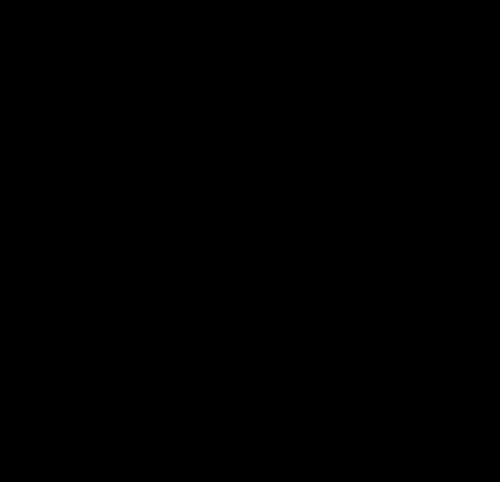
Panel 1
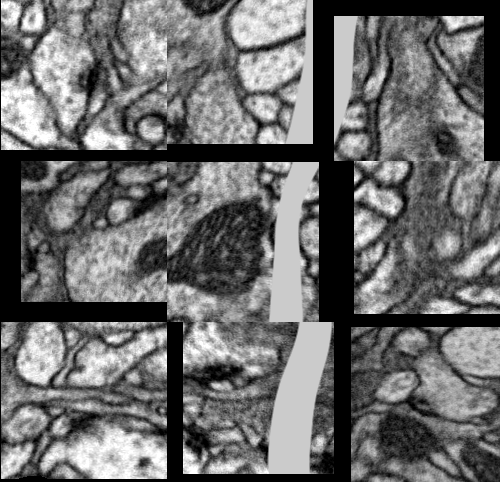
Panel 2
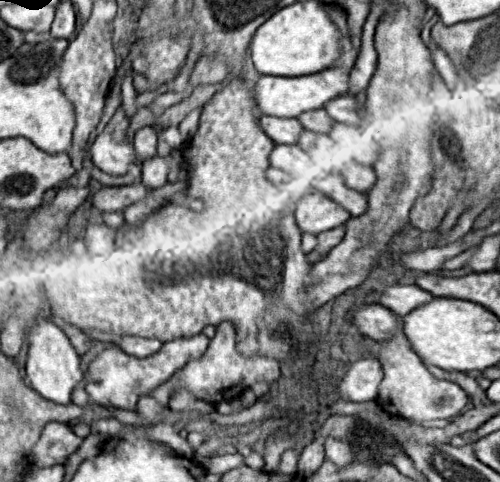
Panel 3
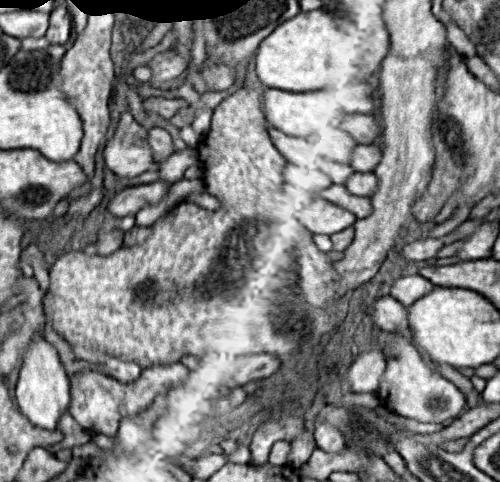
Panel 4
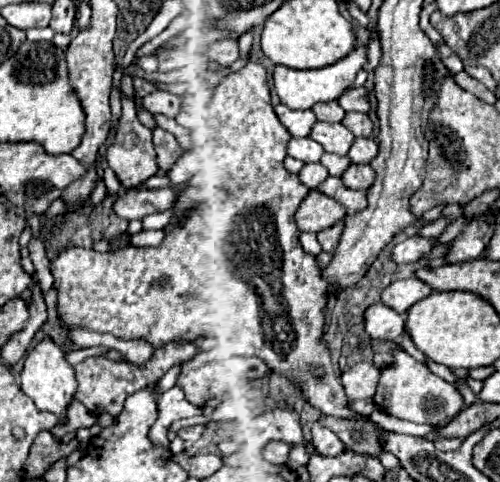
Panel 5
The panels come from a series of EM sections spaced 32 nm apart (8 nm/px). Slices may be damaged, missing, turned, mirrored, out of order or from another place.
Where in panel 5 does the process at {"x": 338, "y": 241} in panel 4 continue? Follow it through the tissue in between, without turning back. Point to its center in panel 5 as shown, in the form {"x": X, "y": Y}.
{"x": 329, "y": 239}

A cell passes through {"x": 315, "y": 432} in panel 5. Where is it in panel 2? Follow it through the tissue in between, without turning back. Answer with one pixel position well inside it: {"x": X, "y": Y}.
{"x": 369, "y": 447}

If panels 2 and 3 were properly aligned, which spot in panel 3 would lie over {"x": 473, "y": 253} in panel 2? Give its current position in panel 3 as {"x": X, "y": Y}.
{"x": 433, "y": 251}

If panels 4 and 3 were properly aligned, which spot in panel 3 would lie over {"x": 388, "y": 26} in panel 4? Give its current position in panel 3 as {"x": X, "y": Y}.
{"x": 378, "y": 47}

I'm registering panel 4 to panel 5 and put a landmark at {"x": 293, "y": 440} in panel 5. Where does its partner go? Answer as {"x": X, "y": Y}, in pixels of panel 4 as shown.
{"x": 296, "y": 438}

